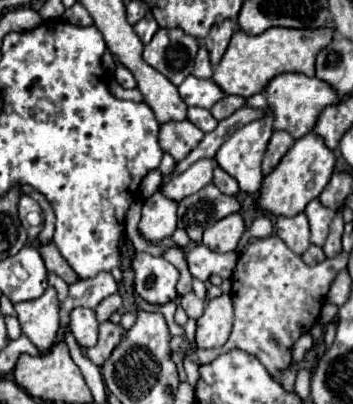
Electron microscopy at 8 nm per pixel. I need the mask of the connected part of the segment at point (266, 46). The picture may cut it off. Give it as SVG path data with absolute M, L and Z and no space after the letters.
M274 26L258 36L250 36L242 30L238 30L230 46L220 60L220 64L214 68L212 80L222 88L226 94L236 94L242 98L248 98L256 92L260 92L274 76L284 72L298 72L304 76L314 76L314 60L320 50L324 50L334 36L334 28L280 28Z

